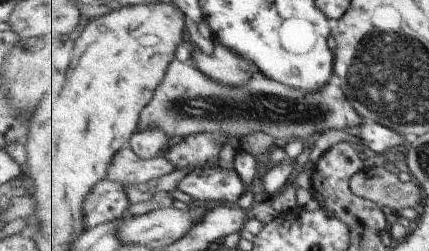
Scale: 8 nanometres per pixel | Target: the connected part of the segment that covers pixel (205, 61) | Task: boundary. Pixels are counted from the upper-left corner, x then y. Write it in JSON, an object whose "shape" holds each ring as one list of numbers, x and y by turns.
{"shape":[[216,39,213,42,213,53,204,56,195,44,191,44,189,59,193,66,198,67,210,78,225,85,246,85,248,80,256,73,261,73,252,63,237,57,232,51,224,48]]}

